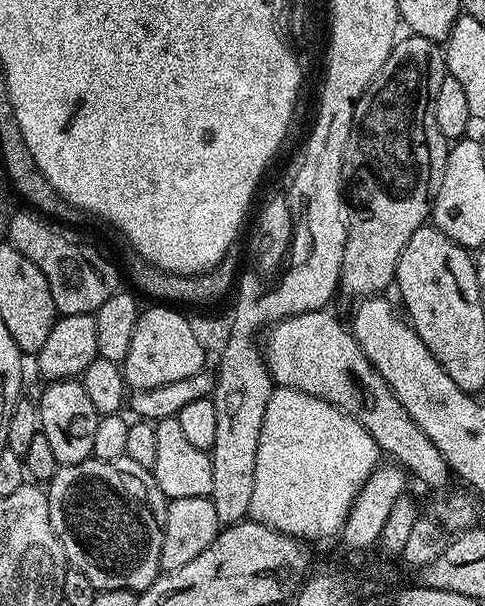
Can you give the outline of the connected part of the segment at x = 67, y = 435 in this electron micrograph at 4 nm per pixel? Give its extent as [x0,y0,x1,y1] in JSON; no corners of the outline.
[37,380,101,466]

